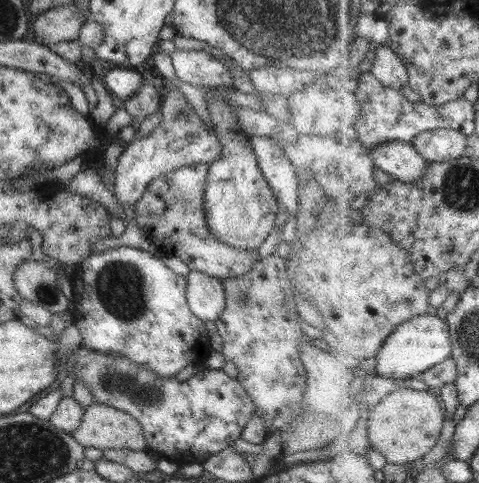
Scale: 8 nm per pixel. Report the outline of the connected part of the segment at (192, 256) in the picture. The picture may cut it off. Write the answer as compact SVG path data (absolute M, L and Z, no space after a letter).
M191 163L166 174L157 176L147 184L137 202L133 203L133 218L136 226L149 239L158 240L160 256L175 256L190 270L223 279L245 274L260 259L257 250L235 249L217 241L205 223L203 213L203 189L206 186L207 163Z

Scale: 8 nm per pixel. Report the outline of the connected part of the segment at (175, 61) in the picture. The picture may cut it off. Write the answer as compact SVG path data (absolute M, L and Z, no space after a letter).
M177 50L169 54L174 74L181 82L202 88L232 87L232 72L221 57L215 56L215 51L207 50Z

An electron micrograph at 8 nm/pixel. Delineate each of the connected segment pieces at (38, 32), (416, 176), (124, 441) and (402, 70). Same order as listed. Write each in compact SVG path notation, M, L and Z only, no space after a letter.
M73 3L59 5L33 16L35 38L46 47L62 41L77 40L83 16Z
M387 141L372 149L376 168L392 179L411 184L421 182L431 166L411 142Z
M91 402L71 436L84 448L126 448L146 451L142 426L129 414Z
M387 45L366 49L361 64L385 86L400 91L410 85L408 69Z

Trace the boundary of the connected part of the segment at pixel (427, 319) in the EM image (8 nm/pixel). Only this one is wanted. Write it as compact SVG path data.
M429 314L413 317L391 334L374 361L374 372L383 378L405 379L421 376L439 363L452 358L454 342L446 320Z

